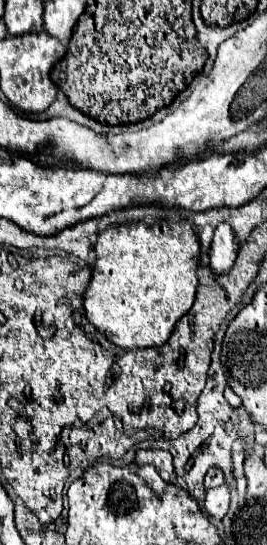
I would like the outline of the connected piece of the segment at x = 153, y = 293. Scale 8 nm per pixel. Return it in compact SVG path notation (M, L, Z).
M143 221L131 223L131 227L115 225L107 227L97 235L95 261L91 265L91 281L83 293L85 317L97 331L101 331L109 341L123 349L145 349L163 345L175 323L191 309L195 301L197 287L197 267L199 267L199 237L191 223L167 223L159 221L145 225Z

